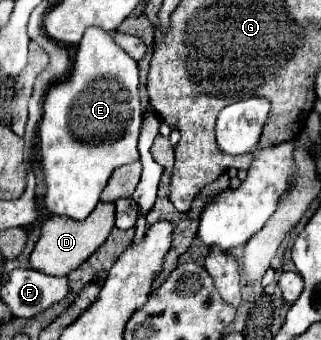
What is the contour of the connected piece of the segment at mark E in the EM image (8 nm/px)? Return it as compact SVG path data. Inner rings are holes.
M88 28L78 44L76 60L66 82L48 90L40 122L40 154L46 182L44 208L52 216L86 218L100 202L100 194L116 168L138 160L138 128L142 108L138 100L136 62L100 28Z

